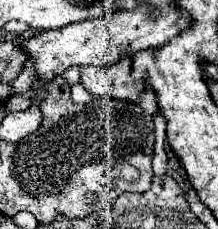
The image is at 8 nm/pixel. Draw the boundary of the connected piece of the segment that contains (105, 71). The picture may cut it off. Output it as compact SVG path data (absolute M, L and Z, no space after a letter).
M122 58L120 62L112 62L112 66L86 66L82 68L80 84L92 96L106 96L106 98L120 98L132 100L140 98L144 92L144 82L136 82L130 76L132 62L130 58Z

